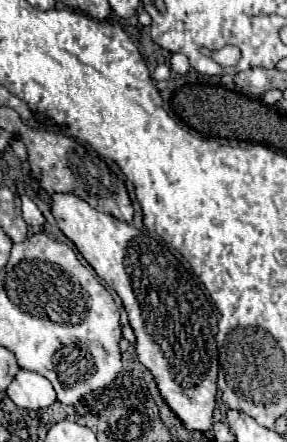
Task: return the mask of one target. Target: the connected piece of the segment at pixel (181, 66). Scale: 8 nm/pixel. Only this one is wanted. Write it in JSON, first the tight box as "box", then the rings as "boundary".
{"box":[171,53,189,73],"boundary":[[[175,53],[173,57],[171,57],[171,71],[173,73],[187,73],[189,71],[189,61],[187,61],[187,57],[185,55],[181,55],[181,53]]]}

